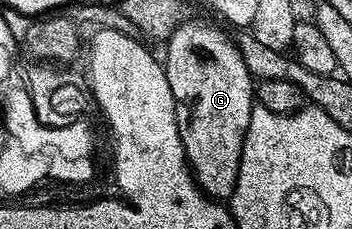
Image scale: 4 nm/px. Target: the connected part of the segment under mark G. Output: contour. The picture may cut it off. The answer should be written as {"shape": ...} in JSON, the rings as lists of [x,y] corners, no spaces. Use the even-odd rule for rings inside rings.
{"shape":[[[186,19],[169,36],[164,45],[163,67],[171,94],[177,99],[177,125],[179,138],[183,142],[185,157],[193,169],[193,179],[206,196],[225,202],[235,190],[239,178],[239,162],[243,154],[243,138],[251,122],[251,110],[255,106],[255,77],[249,73],[236,43],[221,28],[204,24],[201,20]]]}

